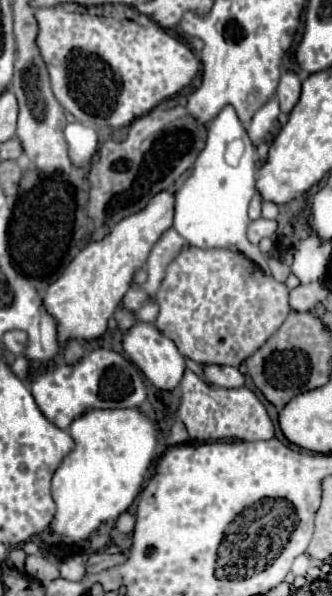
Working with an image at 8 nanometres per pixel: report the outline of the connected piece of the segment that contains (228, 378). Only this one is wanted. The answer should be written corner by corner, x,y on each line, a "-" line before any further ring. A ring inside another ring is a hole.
205,364
203,366
203,376
207,378
207,382
211,382
215,386
221,386
221,388
239,388
245,382
243,374
233,366

